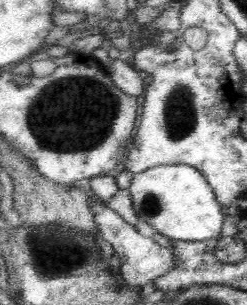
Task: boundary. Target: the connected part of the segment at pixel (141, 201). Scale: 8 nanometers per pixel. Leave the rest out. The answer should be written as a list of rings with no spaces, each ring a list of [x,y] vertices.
[[[158,164],[131,179],[133,208],[137,217],[150,224],[163,238],[202,241],[219,236],[224,214],[205,175],[187,164]]]

